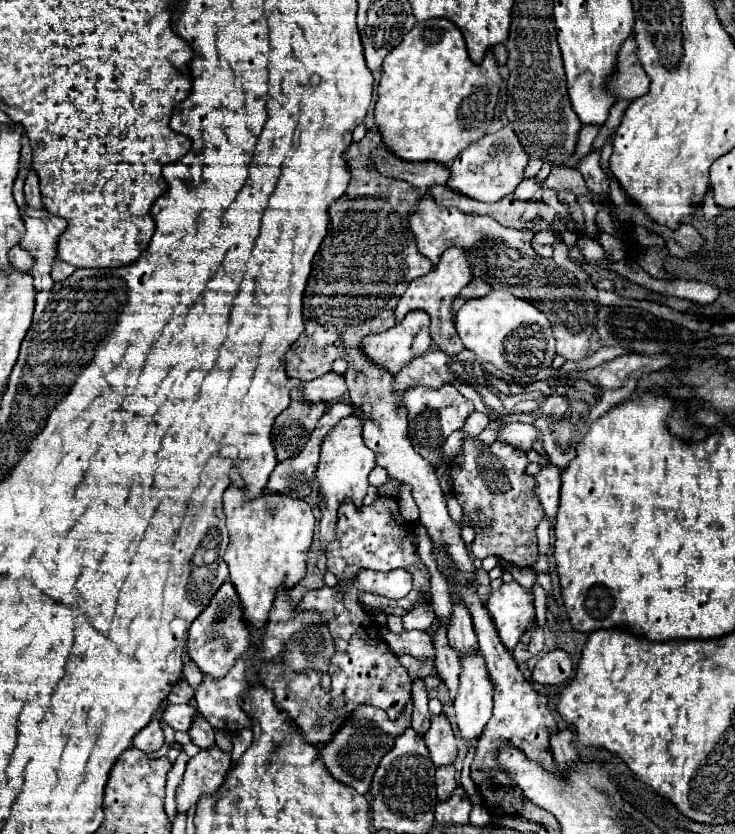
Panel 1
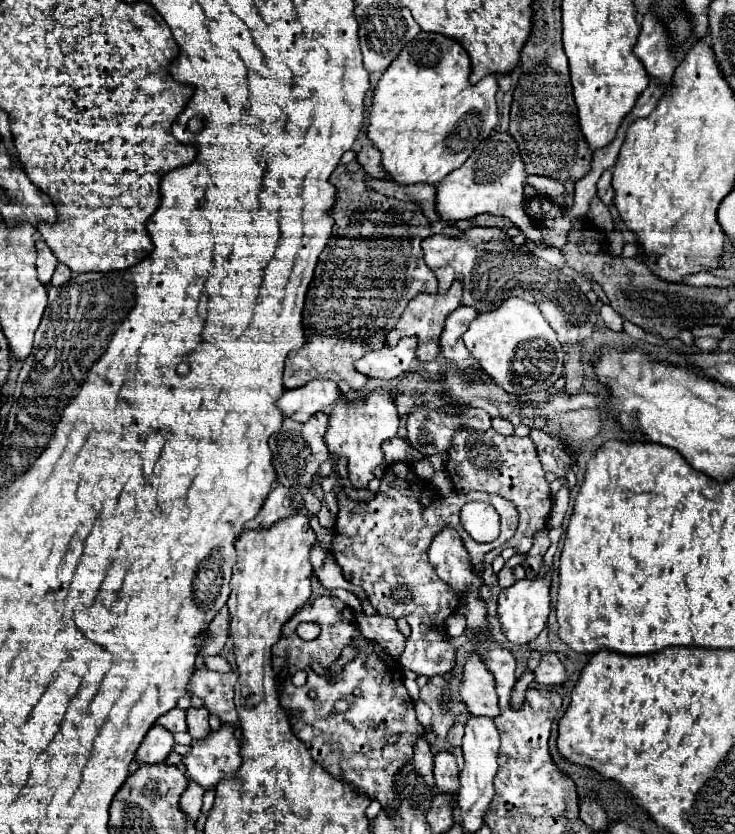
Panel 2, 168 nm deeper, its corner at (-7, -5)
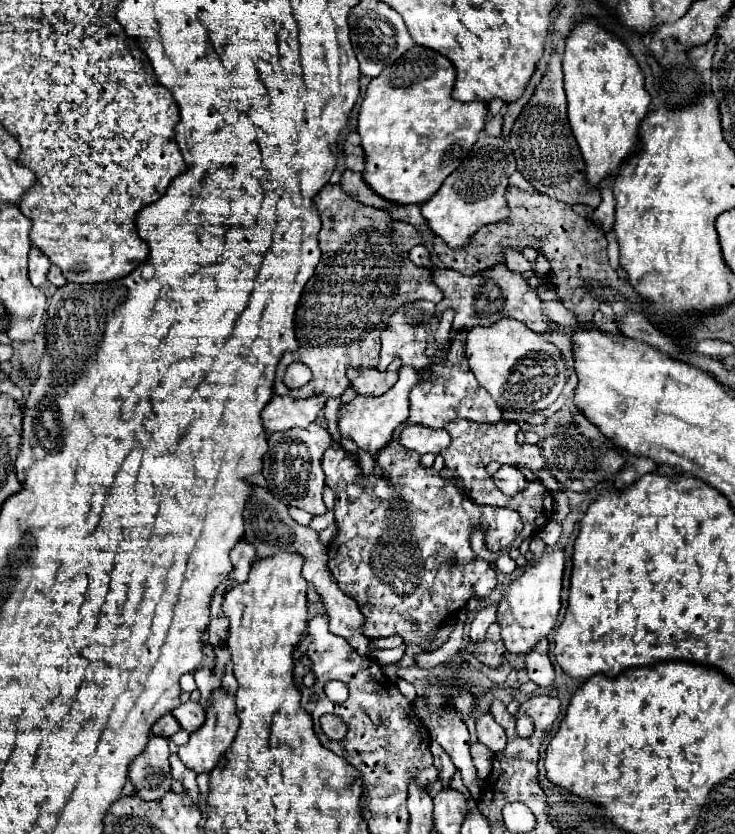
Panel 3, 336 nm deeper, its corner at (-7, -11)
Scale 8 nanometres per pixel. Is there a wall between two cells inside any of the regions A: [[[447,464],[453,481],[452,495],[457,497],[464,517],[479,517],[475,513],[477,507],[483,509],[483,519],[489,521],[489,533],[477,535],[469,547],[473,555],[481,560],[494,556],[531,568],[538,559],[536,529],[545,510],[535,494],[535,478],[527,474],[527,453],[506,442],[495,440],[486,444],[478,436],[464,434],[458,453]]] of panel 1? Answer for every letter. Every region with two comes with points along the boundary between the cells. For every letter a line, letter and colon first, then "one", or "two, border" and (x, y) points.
A: one

